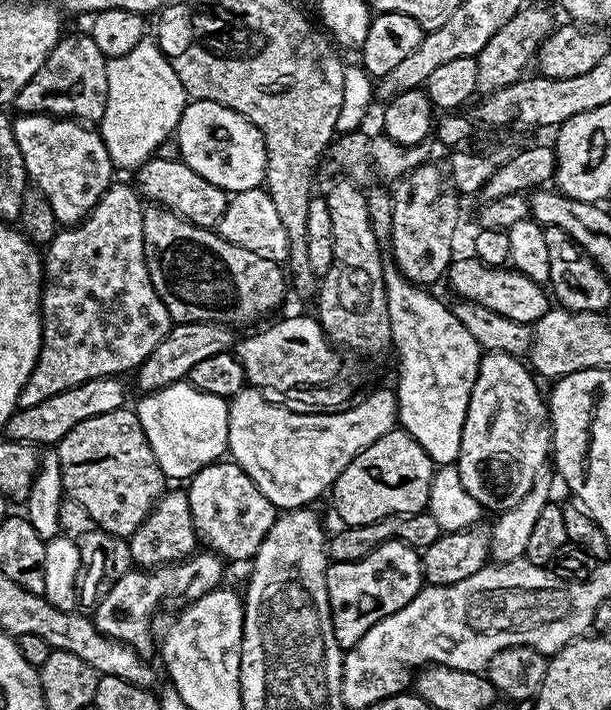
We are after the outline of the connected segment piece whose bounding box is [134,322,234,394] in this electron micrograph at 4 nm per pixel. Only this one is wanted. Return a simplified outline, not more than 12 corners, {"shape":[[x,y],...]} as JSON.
{"shape":[[176,322],[135,369],[141,393],[181,383],[233,329]]}

